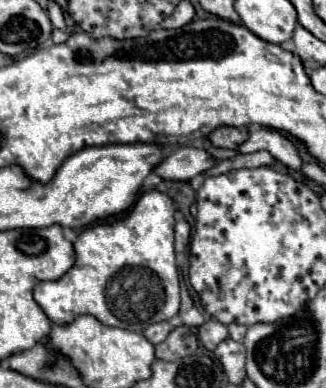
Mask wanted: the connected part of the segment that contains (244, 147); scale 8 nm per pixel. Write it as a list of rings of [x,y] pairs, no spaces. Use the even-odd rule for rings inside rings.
[[[262,127],[258,131],[252,131],[248,141],[242,143],[238,147],[238,153],[254,153],[254,151],[270,151],[274,155],[274,159],[278,159],[280,163],[296,169],[296,171],[302,171],[302,159],[298,155],[298,149],[296,145],[292,143],[292,139],[276,129],[268,129],[268,127]]]

